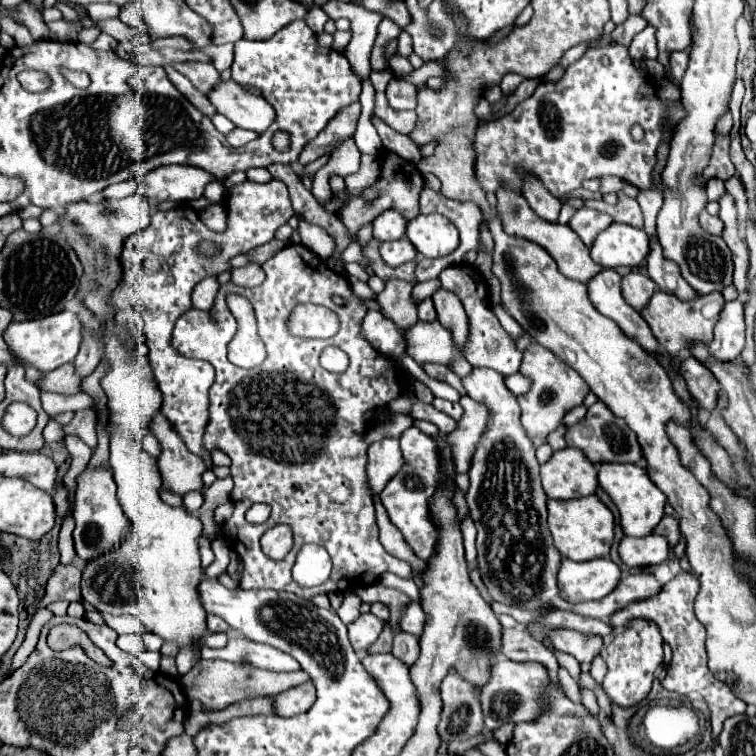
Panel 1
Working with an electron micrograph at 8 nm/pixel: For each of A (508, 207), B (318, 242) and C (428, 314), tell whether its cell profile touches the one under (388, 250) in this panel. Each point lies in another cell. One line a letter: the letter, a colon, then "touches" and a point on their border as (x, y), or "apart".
A: apart
B: apart
C: apart

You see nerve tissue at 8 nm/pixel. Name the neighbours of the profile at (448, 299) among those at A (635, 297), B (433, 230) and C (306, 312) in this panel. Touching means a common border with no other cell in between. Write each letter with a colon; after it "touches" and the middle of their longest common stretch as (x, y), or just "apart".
A: apart
B: apart
C: apart

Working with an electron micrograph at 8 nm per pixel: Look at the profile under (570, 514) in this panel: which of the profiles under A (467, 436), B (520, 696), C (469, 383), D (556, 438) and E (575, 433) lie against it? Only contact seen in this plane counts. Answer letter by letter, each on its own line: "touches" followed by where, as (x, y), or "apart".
A: apart
B: apart
C: touches (550, 531)
D: apart
E: apart

